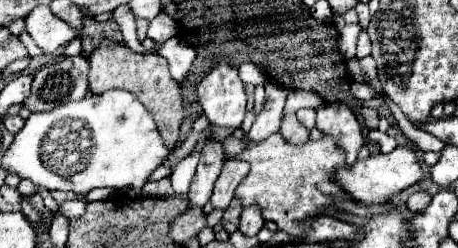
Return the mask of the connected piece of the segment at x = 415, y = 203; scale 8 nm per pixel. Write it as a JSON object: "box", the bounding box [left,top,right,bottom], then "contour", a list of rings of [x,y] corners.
{"box":[408,192,430,212],"contour":[[[414,192],[412,196],[410,196],[410,200],[408,200],[408,210],[410,212],[422,212],[428,204],[430,204],[430,196],[426,194],[426,192]]]}

